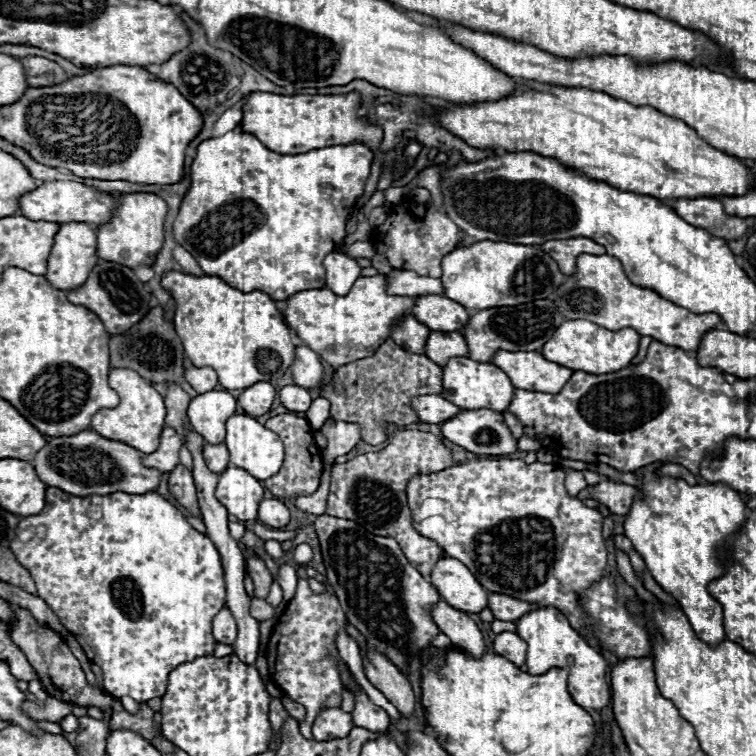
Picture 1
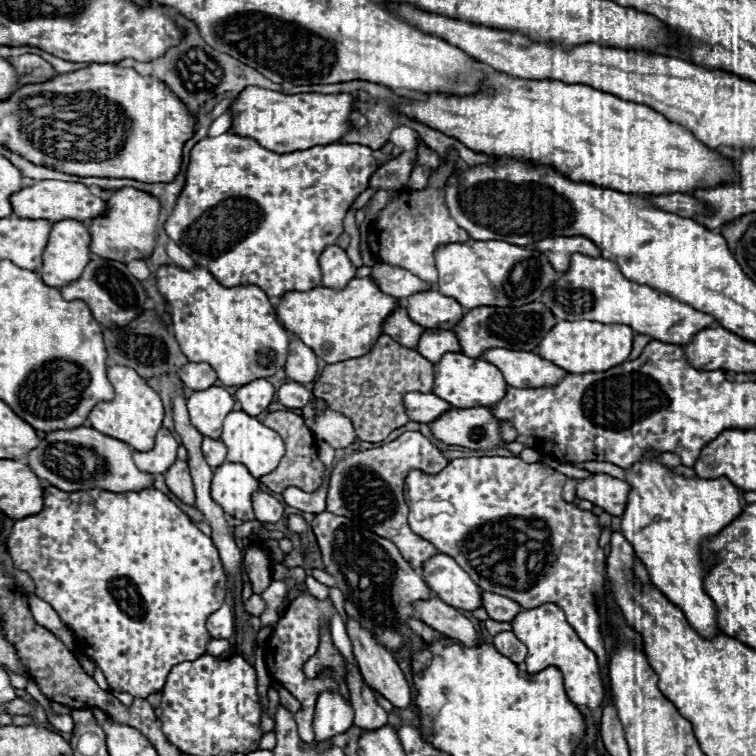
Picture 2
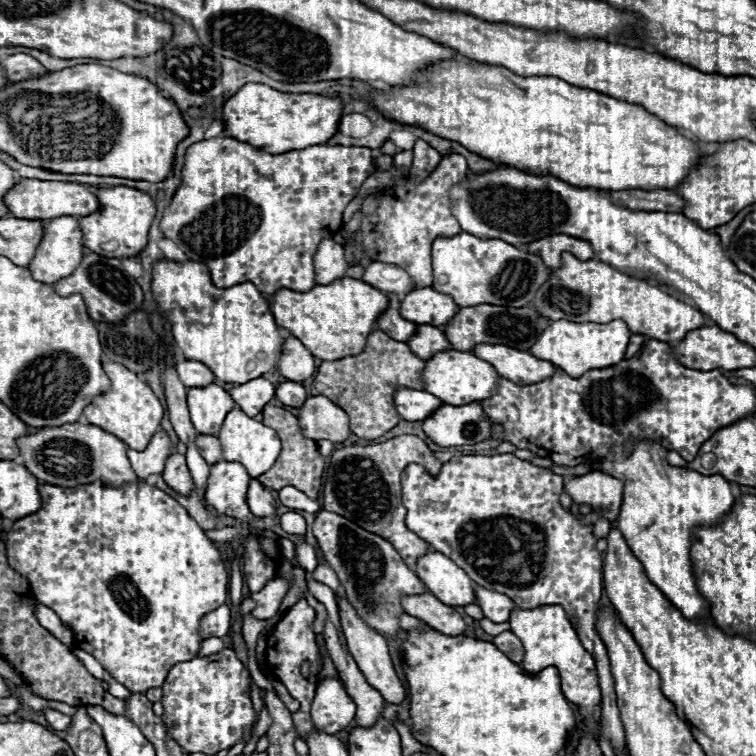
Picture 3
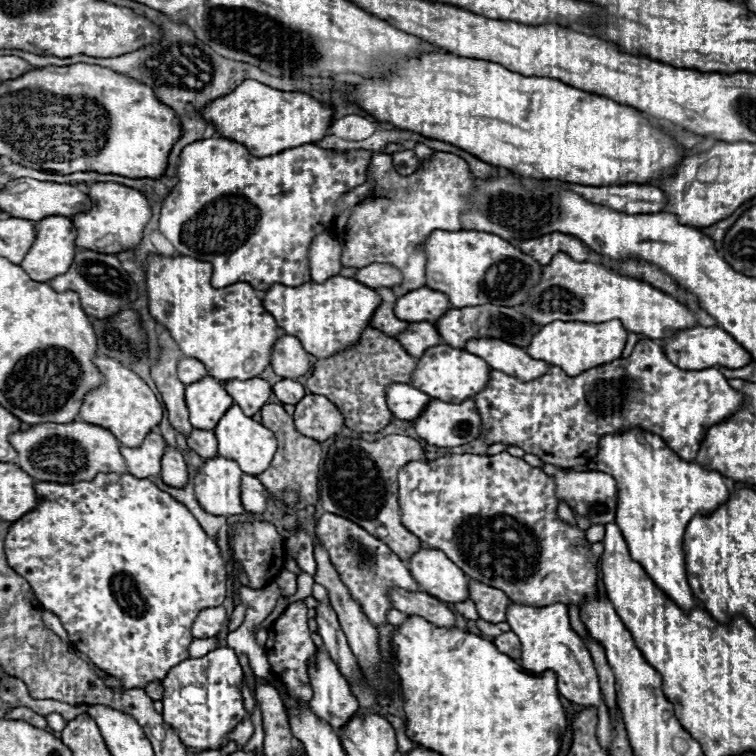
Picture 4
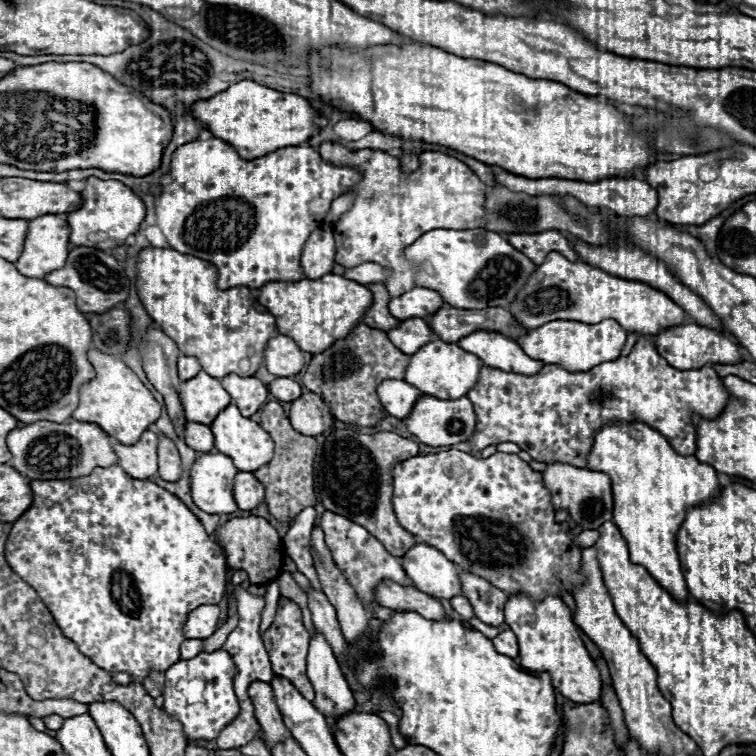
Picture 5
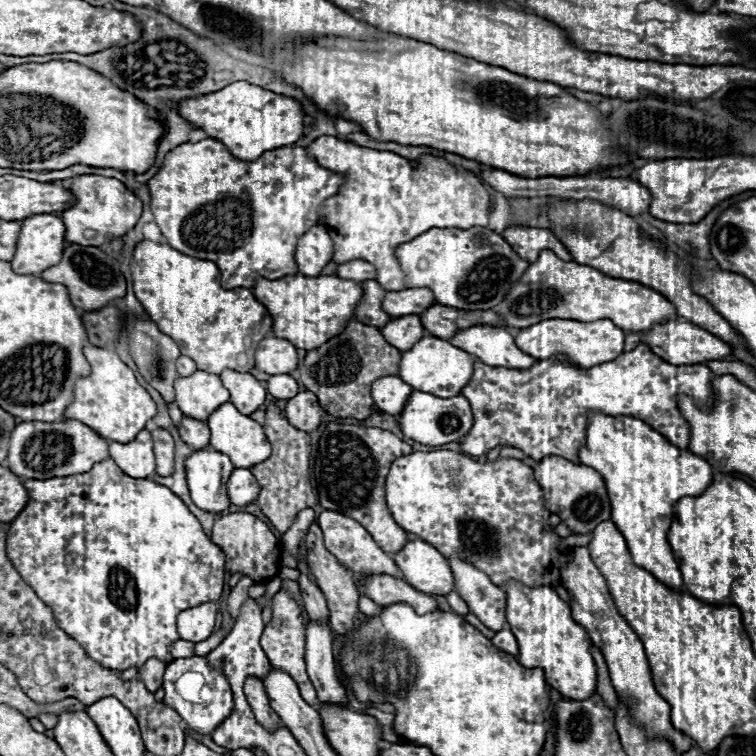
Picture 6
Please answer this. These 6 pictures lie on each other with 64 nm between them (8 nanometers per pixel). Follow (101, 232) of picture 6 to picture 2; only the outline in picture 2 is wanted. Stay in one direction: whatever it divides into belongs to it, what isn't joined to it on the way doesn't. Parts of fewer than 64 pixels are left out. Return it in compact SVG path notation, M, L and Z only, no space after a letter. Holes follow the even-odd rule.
M118 188L110 192L106 200L106 214L86 220L90 232L90 250L102 258L116 258L118 262L132 262L136 258L146 258L154 250L156 222L160 214L160 202L134 188Z

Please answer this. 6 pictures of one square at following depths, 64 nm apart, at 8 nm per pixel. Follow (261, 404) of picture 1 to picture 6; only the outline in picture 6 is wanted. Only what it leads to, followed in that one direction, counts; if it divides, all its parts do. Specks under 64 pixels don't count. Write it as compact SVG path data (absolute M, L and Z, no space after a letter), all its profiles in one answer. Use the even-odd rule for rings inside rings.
M224 370L220 374L224 386L230 390L230 402L242 412L252 414L260 404L264 404L266 388L252 376L236 370Z

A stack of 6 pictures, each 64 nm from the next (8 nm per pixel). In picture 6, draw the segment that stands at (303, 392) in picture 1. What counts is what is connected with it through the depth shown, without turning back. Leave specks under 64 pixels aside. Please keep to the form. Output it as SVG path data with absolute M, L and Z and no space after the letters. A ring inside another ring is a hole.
M272 374L268 378L268 392L274 398L288 400L288 398L294 398L298 394L298 384L290 374Z

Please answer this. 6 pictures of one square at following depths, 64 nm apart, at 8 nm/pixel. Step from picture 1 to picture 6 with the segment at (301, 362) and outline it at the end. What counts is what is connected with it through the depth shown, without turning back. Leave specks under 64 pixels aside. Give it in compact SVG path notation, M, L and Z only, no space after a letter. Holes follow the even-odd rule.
M266 336L258 342L254 368L266 374L290 374L298 366L298 350L284 338Z

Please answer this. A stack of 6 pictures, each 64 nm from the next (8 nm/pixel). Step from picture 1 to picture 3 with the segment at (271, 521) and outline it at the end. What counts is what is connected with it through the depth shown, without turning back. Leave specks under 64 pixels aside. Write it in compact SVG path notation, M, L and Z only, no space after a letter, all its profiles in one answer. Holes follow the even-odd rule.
M252 478L248 484L246 502L248 502L248 508L254 516L274 516L274 512L276 512L276 504L274 504L272 494L256 478Z

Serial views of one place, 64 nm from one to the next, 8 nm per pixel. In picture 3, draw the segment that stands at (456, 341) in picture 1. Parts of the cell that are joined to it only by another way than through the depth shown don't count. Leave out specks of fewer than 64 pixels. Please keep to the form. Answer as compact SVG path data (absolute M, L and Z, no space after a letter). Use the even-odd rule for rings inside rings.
M418 326L416 328L416 334L412 334L406 344L410 346L410 350L422 358L422 360L428 360L432 358L432 354L440 352L440 350L446 350L446 348L452 348L450 342L446 340L444 332L436 326Z

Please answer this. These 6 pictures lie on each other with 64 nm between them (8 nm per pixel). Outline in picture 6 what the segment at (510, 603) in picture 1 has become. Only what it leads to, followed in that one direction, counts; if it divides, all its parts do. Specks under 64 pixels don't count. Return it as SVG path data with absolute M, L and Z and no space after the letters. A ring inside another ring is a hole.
M448 556L446 560L454 576L454 590L468 604L468 610L490 630L502 630L506 624L506 592L470 562L458 556Z

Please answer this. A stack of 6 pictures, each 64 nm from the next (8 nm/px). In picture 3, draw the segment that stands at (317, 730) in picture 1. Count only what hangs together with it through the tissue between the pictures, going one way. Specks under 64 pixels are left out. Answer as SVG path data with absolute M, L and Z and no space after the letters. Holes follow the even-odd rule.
M324 676L318 680L312 700L312 722L318 730L336 734L350 726L356 714L356 704L346 694L342 680Z

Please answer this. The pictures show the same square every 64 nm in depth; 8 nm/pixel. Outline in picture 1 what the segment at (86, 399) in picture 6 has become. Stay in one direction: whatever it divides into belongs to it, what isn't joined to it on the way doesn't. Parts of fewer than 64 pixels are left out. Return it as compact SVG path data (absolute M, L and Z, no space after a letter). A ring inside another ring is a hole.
M110 368L108 382L118 392L120 402L116 408L98 410L92 416L90 428L104 438L124 442L124 444L140 450L142 454L152 454L152 450L156 450L156 446L158 446L158 438L164 428L164 416L166 416L164 398L130 368Z

